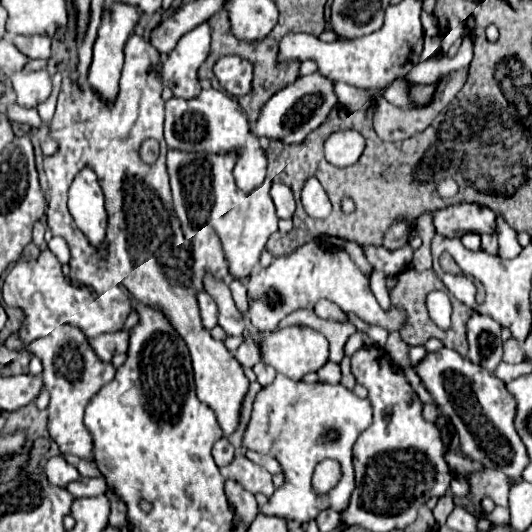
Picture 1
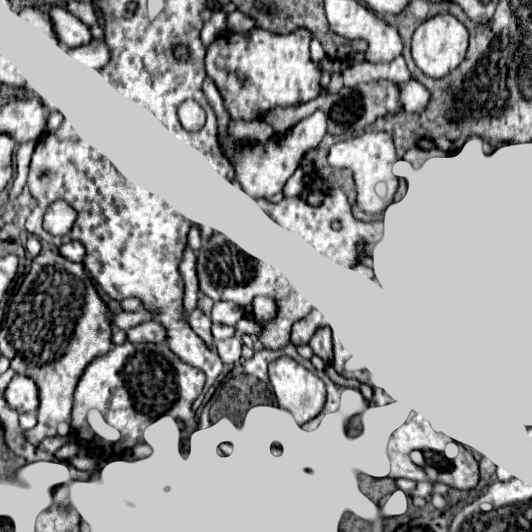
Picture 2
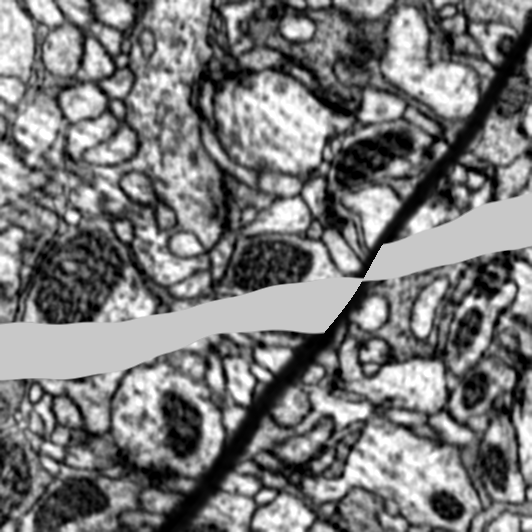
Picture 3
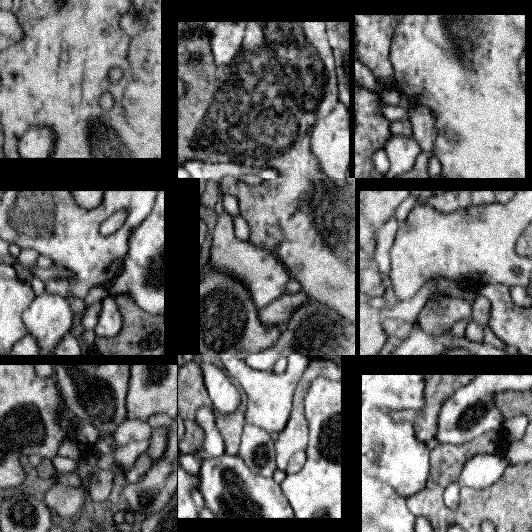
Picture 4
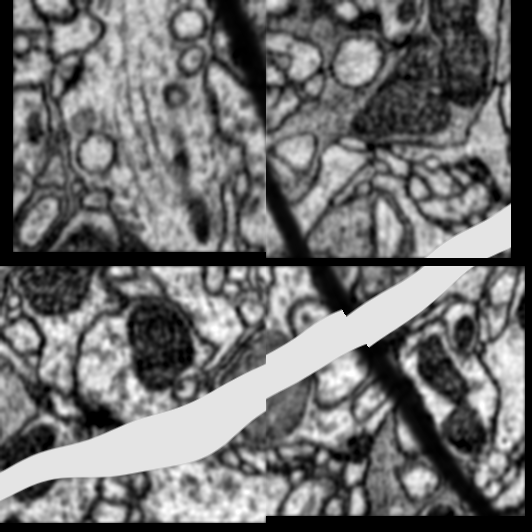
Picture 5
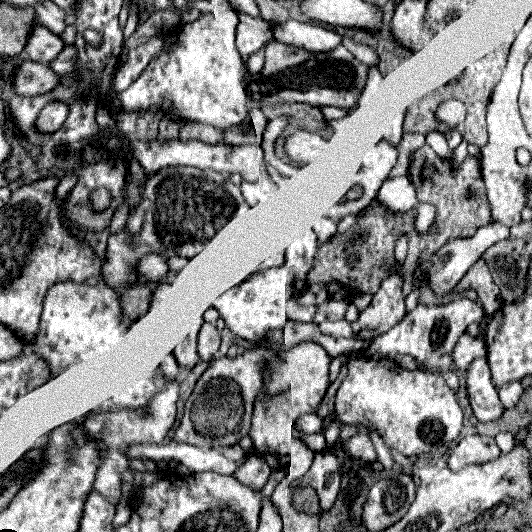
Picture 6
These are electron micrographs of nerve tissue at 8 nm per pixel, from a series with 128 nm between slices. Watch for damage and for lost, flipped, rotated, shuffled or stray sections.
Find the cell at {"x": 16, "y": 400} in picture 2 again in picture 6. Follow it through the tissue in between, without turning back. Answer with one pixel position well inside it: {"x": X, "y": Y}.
{"x": 3, "y": 343}

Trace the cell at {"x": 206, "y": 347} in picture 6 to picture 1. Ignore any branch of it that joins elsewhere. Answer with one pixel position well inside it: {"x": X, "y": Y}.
{"x": 266, "y": 374}

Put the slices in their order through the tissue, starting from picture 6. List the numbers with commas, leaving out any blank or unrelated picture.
6, 3, 2, 5, 4, 1

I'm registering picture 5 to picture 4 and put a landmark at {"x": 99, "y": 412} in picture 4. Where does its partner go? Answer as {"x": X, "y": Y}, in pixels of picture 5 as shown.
{"x": 462, "y": 444}

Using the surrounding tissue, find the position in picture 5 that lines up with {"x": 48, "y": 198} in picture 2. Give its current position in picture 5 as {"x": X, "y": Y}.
{"x": 87, "y": 137}

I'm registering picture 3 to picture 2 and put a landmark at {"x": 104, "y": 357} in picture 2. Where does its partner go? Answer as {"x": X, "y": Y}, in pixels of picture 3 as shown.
{"x": 138, "y": 386}

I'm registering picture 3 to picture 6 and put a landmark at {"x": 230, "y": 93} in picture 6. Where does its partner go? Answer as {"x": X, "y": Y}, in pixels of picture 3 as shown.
{"x": 313, "y": 152}

